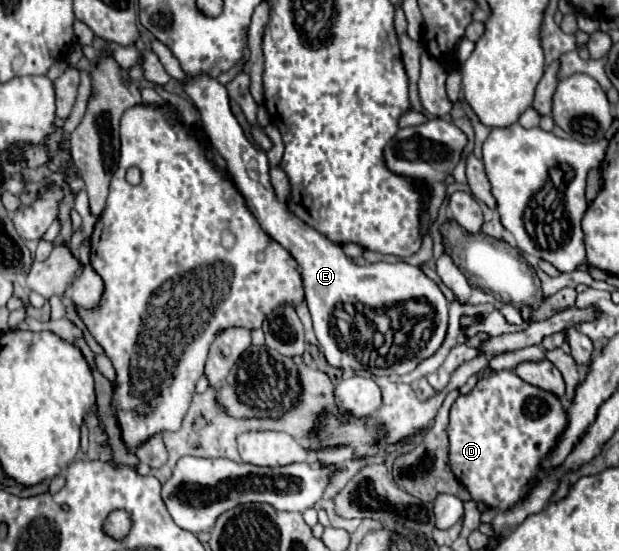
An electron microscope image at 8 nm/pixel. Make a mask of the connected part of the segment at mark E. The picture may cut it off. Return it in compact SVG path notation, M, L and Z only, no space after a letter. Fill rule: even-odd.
M196 76L184 84L184 90L202 114L202 128L206 130L210 144L228 162L228 172L232 174L232 180L234 180L238 192L244 196L246 206L250 208L250 212L254 214L254 218L258 220L262 230L270 238L274 238L278 244L282 244L292 254L292 258L298 262L298 266L302 268L306 304L310 308L310 314L314 320L314 332L316 332L316 338L320 342L320 348L322 348L326 360L336 368L352 368L352 370L366 368L374 376L390 376L392 372L394 374L408 374L422 360L430 358L442 346L442 342L446 338L446 330L448 330L448 300L442 294L442 290L438 288L438 284L434 280L430 280L418 266L412 266L408 262L394 262L394 264L376 262L376 264L358 266L342 252L340 244L330 242L326 236L322 236L320 232L316 232L314 228L304 224L302 220L296 220L296 216L292 216L288 212L286 204L276 200L276 194L272 190L270 176L268 176L270 166L268 166L266 152L254 148L254 144L246 140L240 124L236 122L236 118L230 112L226 88L214 78ZM408 300L420 300L422 318L418 320L418 324L422 322L422 336L412 336L410 338L412 340L410 352L406 350L406 356L392 358L394 362L390 362L388 366L378 366L376 360L374 362L360 360L352 350L342 350L338 346L336 338L330 334L330 318L336 304L340 304L340 302L342 304L346 304L346 302L356 304L358 302L366 308L382 308L388 304L398 304L398 302L408 302Z

